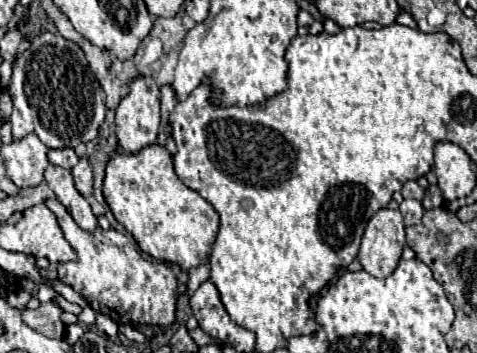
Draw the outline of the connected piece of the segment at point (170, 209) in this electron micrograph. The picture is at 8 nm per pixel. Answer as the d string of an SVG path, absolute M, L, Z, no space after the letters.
M154 143L138 153L114 153L106 165L104 199L116 221L134 235L138 247L156 261L176 263L184 271L208 261L210 245L218 233L218 213L174 173L172 155Z

